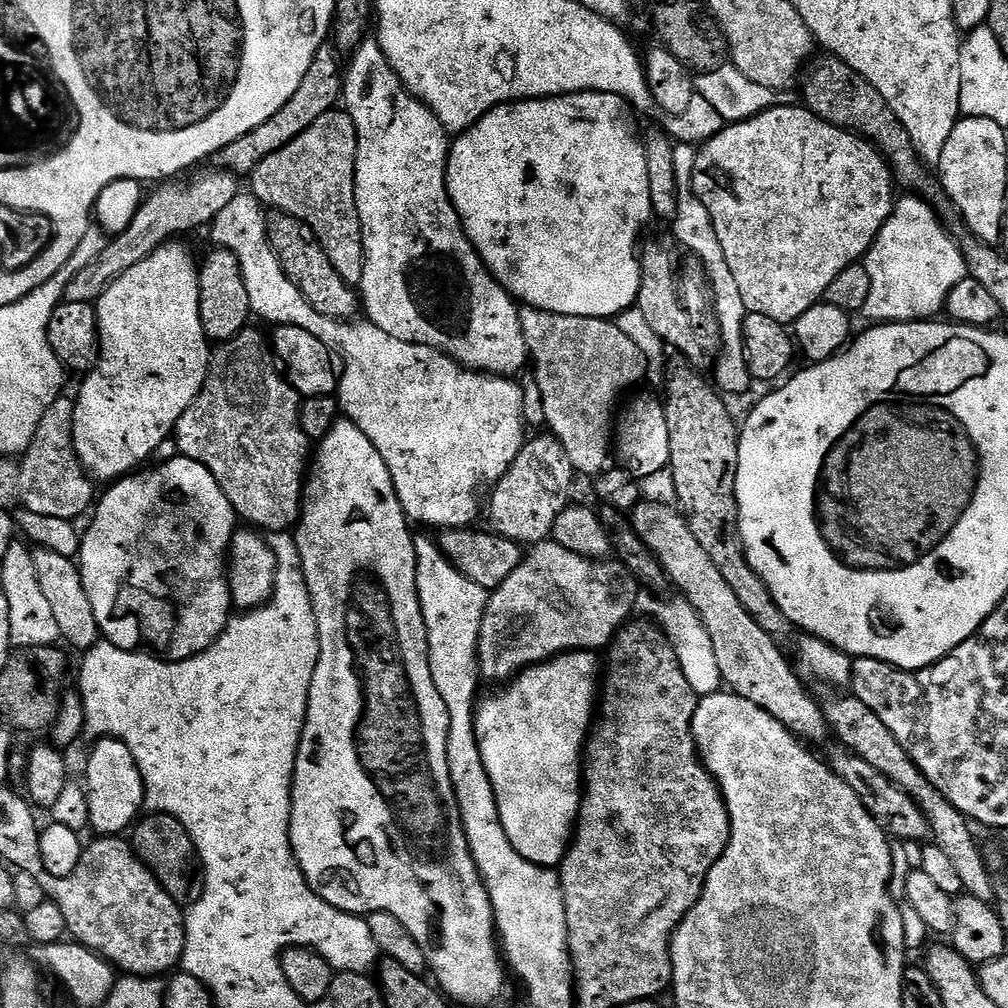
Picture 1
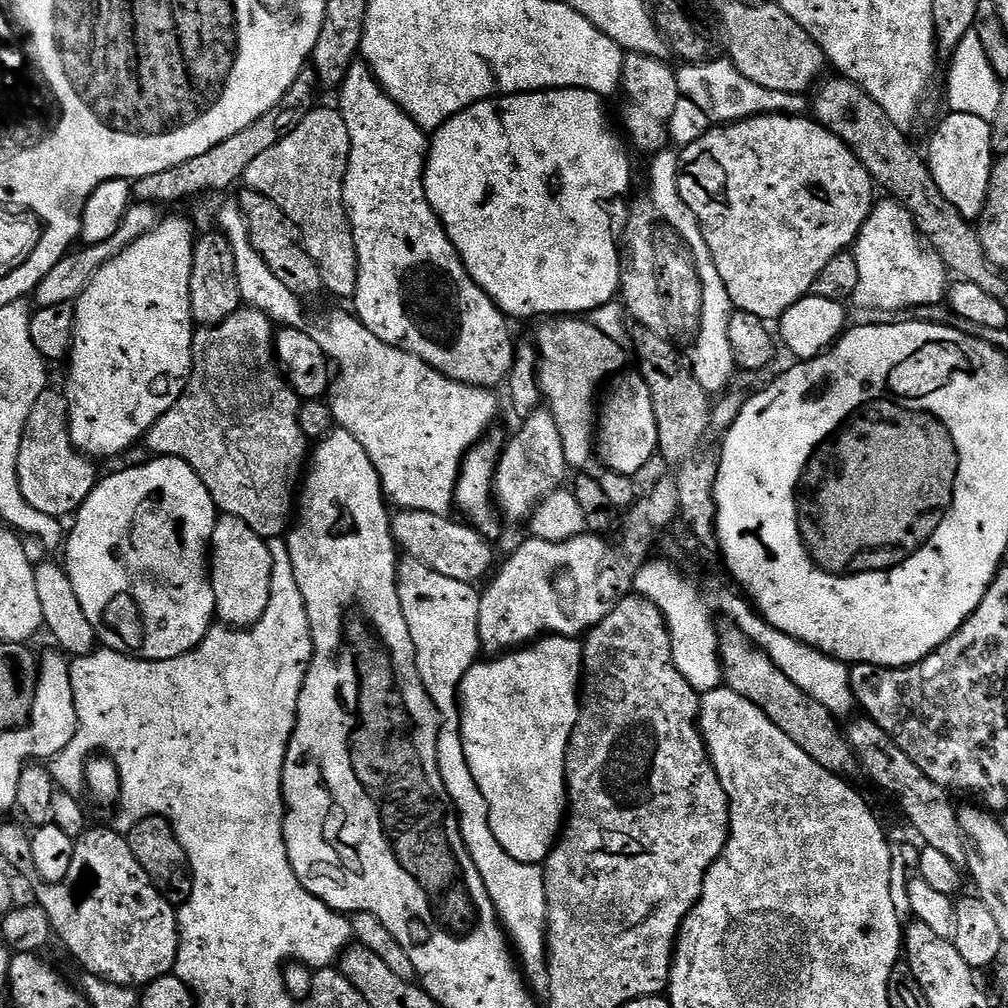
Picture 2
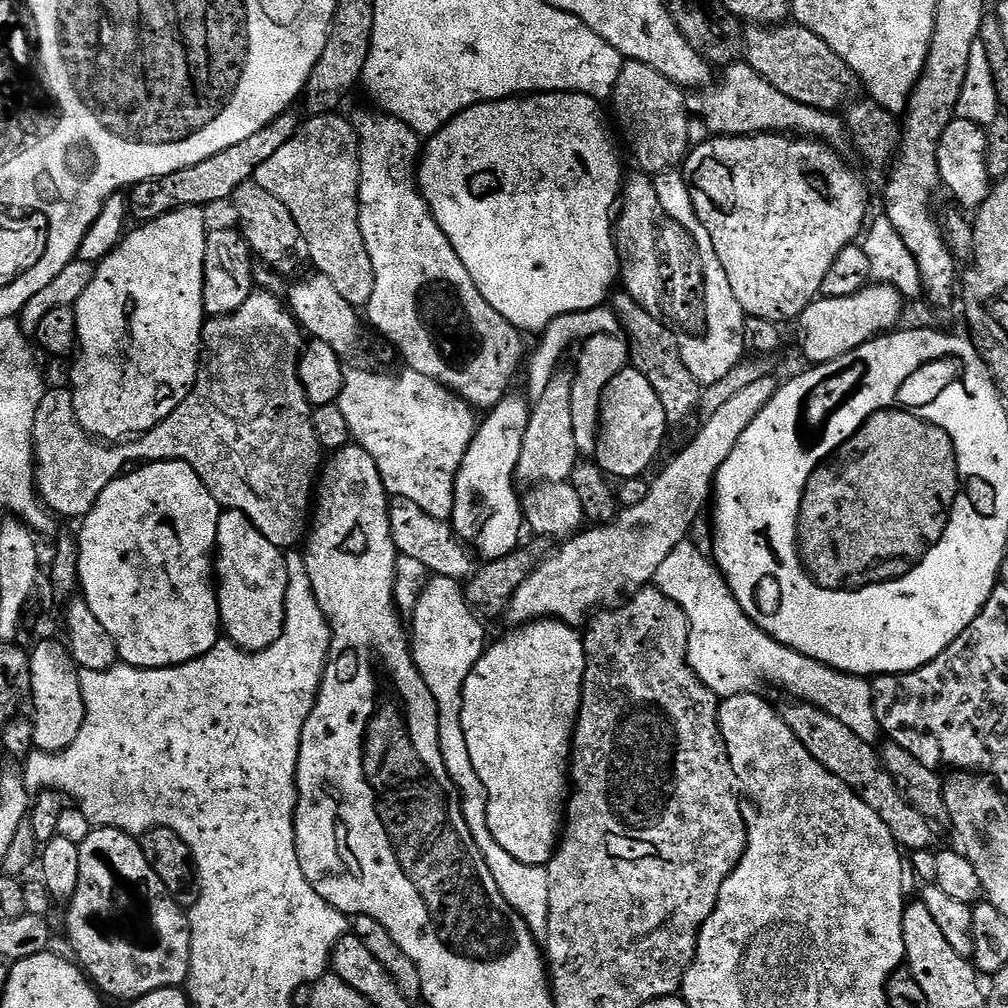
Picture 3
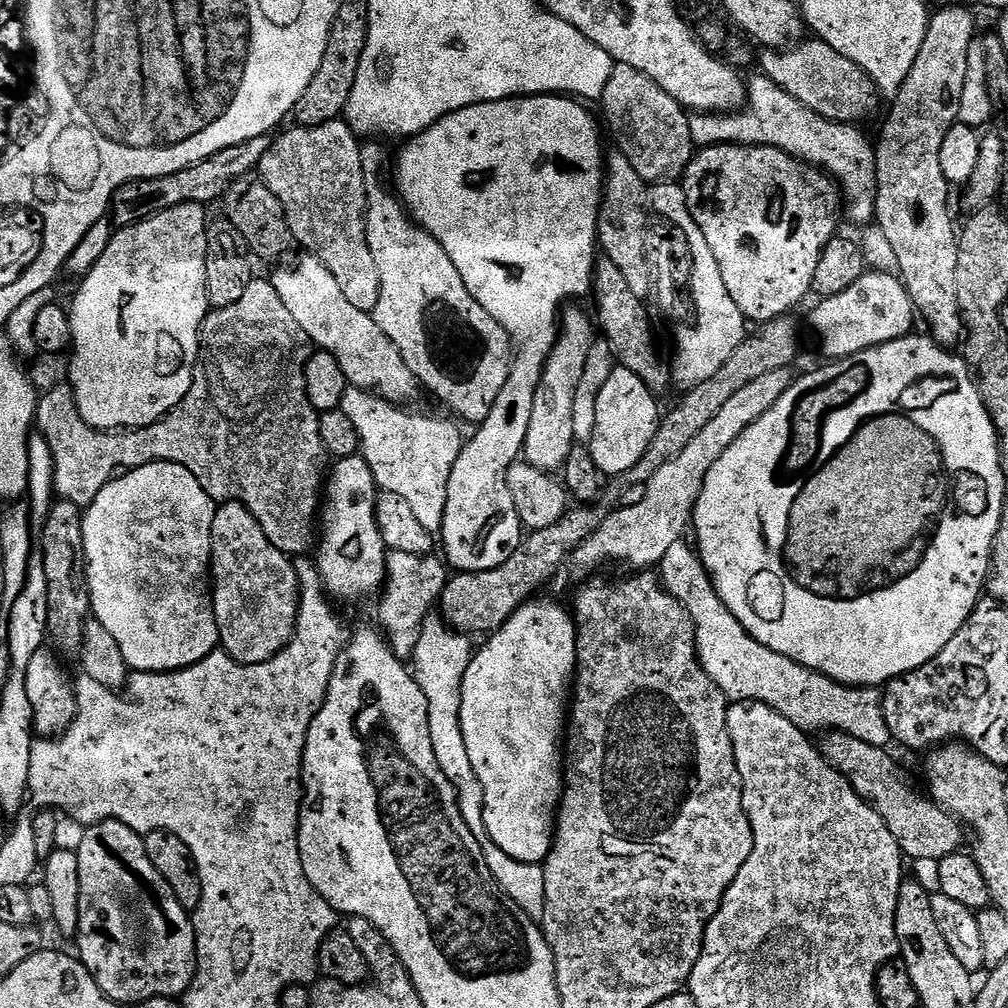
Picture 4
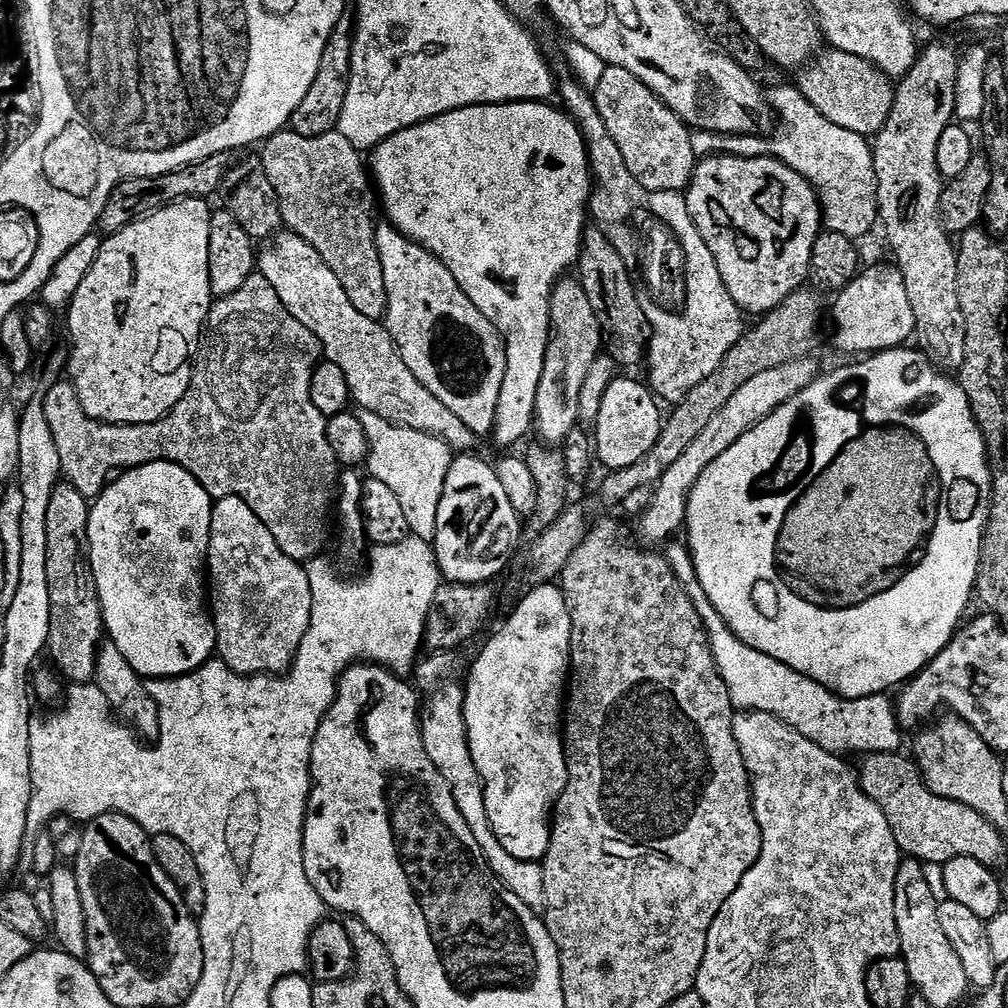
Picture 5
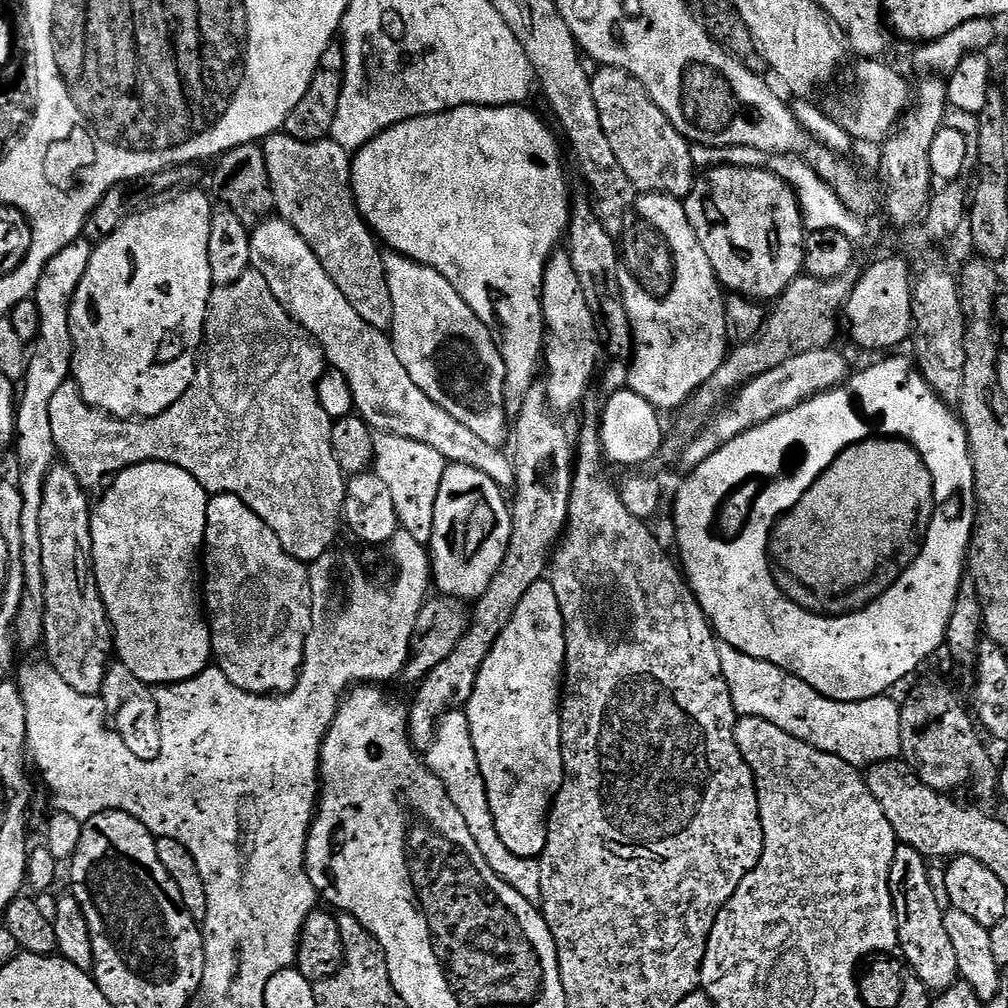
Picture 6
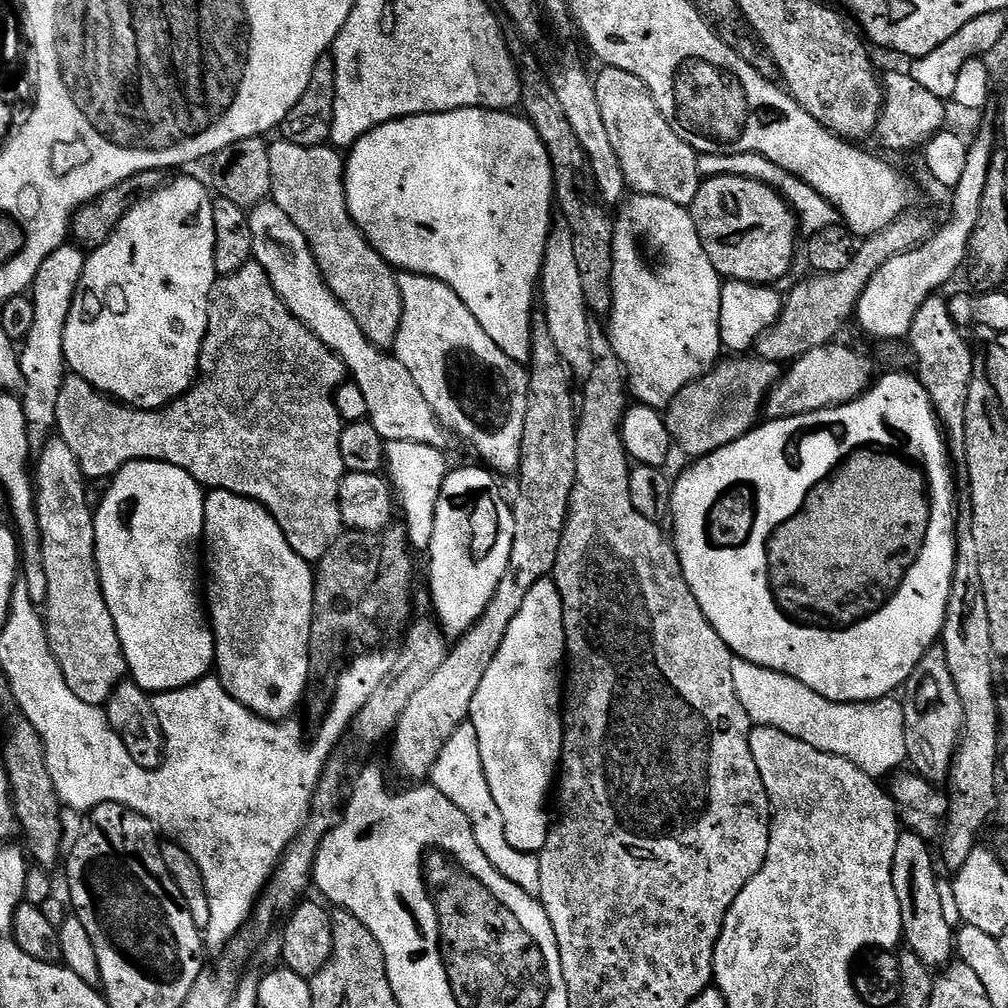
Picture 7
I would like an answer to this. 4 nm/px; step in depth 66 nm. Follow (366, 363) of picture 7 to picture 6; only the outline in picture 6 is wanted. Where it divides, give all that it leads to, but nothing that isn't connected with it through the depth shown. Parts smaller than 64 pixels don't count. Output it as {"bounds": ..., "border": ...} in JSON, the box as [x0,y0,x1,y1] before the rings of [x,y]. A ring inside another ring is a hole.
{"bounds":[250,218,516,489],"border":[[[269,218],[255,225],[250,235],[252,237],[250,242],[252,268],[258,274],[262,274],[262,278],[266,278],[270,290],[274,290],[274,298],[278,298],[278,302],[289,312],[293,320],[312,335],[313,340],[324,351],[325,361],[335,371],[341,372],[346,382],[350,382],[350,390],[354,394],[356,403],[355,411],[371,428],[380,434],[401,436],[410,438],[414,442],[422,442],[426,446],[434,446],[434,450],[438,450],[438,454],[442,454],[442,458],[448,464],[461,464],[470,466],[474,470],[482,470],[482,474],[486,474],[486,478],[493,480],[499,488],[515,489],[516,466],[513,457],[509,453],[507,456],[503,447],[490,442],[482,442],[482,438],[478,438],[474,430],[462,426],[462,422],[458,422],[454,414],[446,414],[442,406],[435,404],[420,389],[418,382],[410,378],[406,366],[398,362],[398,354],[394,350],[389,333],[385,329],[370,326],[370,322],[366,322],[362,314],[358,314],[358,310],[354,310],[354,306],[346,302],[346,294],[338,290],[336,280],[330,278],[330,274],[326,274],[322,262],[318,262],[314,250],[310,250],[306,238],[298,234],[295,226],[279,218]]]}

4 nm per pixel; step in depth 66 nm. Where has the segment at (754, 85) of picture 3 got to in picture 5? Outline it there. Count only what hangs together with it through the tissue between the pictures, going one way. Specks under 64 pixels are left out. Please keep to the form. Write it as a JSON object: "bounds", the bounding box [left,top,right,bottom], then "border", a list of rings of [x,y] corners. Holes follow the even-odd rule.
{"bounds":[690,85,879,241],"border":[[[795,85],[770,88],[766,95],[777,120],[777,126],[770,135],[732,136],[693,131],[690,146],[694,154],[698,158],[732,155],[738,158],[773,156],[780,159],[812,183],[821,199],[821,221],[827,231],[845,234],[854,241],[862,240],[874,226],[877,227],[879,219],[878,174],[875,173],[869,139],[823,117]]]}

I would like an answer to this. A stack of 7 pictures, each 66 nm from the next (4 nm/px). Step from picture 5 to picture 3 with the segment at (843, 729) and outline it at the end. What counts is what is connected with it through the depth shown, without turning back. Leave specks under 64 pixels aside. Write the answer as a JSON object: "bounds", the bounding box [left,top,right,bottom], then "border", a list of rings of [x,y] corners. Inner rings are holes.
{"bounds":[654,542,881,742],"border":[[[685,542],[674,546],[669,556],[658,566],[658,574],[654,581],[655,587],[660,589],[666,598],[670,598],[686,614],[688,619],[688,664],[694,670],[694,674],[705,686],[718,698],[737,696],[743,692],[756,692],[759,684],[773,684],[784,692],[792,695],[793,701],[801,704],[809,704],[826,714],[830,718],[838,718],[842,726],[854,730],[858,738],[869,742],[881,739],[880,723],[874,714],[874,702],[872,701],[872,686],[865,677],[849,676],[847,672],[839,672],[814,658],[806,658],[806,654],[798,654],[790,646],[782,646],[766,630],[759,628],[748,615],[738,606],[734,594],[730,590],[724,576],[720,573],[715,563],[693,542]]]}

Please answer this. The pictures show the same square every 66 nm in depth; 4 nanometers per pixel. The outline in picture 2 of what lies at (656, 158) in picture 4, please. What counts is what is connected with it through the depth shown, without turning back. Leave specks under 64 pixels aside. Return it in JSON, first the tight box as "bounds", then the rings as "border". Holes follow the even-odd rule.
{"bounds":[624,52,681,154],"border":[[[630,52],[624,58],[624,75],[626,77],[626,92],[628,88],[628,113],[624,116],[624,124],[628,127],[627,139],[632,139],[631,147],[640,152],[657,154],[669,147],[669,124],[671,115],[681,99],[676,81],[676,73],[659,56],[643,56]]]}

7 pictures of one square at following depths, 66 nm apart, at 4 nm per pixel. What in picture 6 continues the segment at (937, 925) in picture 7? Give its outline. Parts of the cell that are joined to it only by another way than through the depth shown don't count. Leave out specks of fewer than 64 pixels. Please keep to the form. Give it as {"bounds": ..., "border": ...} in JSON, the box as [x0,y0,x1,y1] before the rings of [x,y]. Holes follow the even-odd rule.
{"bounds":[890,843,960,994],"border":[[[897,843],[894,862],[890,866],[890,894],[896,911],[899,955],[911,973],[927,986],[929,992],[939,994],[957,983],[960,971],[954,946],[950,943],[950,934],[946,934],[946,908],[938,895],[937,885],[936,888],[932,885],[928,867],[929,861],[918,850]]]}

